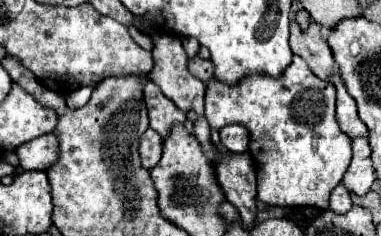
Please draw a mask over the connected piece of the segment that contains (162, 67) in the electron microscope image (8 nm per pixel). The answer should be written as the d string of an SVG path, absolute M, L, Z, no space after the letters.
M156 33L152 35L152 41L154 41L154 49L152 49L152 55L154 55L154 69L152 73L148 75L174 103L180 111L184 111L185 114L194 111L194 113L202 113L204 111L204 89L206 85L192 77L190 71L188 71L188 57L182 49L182 41L174 35L166 35L166 33Z

